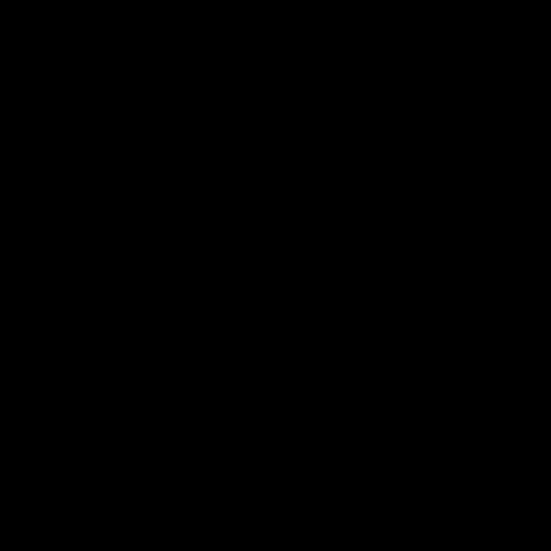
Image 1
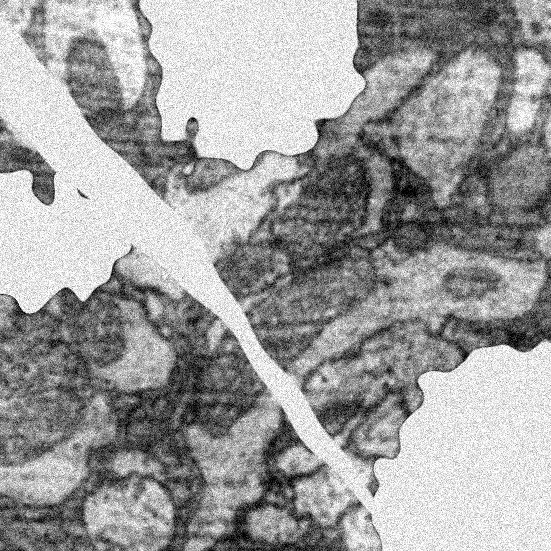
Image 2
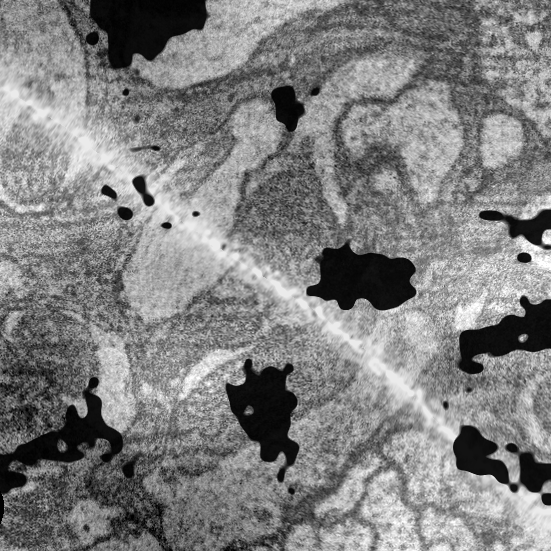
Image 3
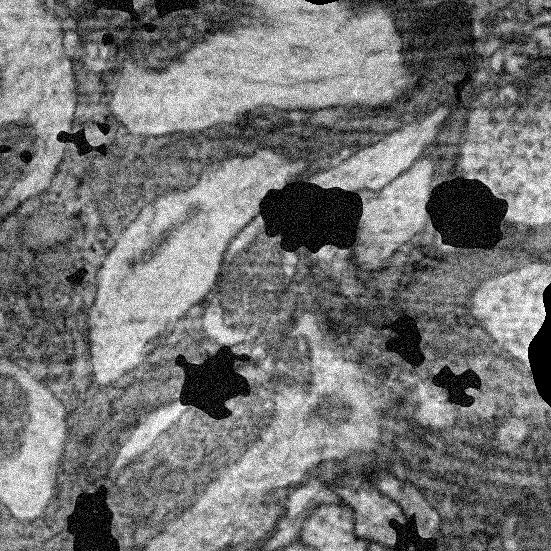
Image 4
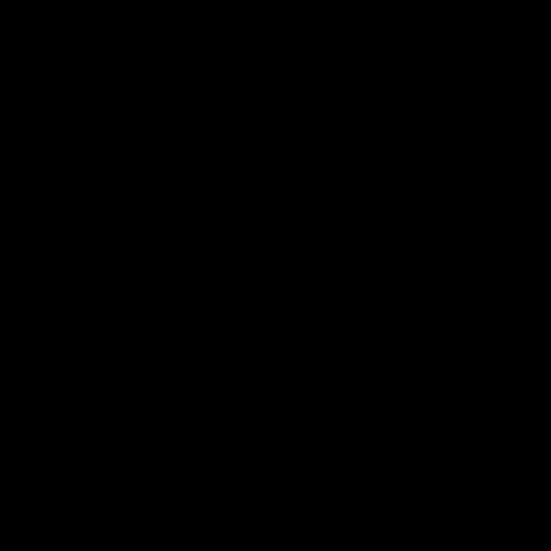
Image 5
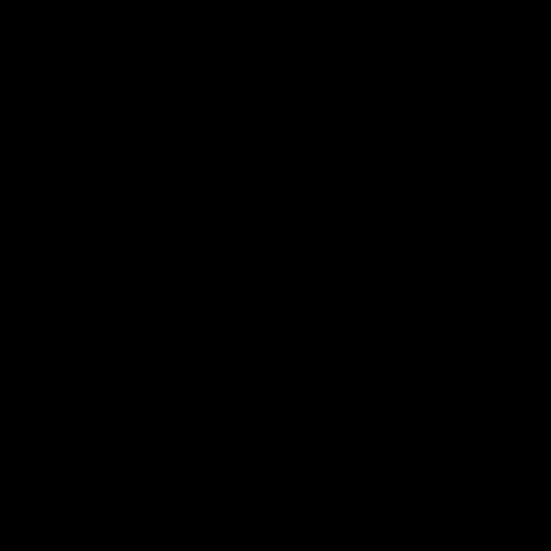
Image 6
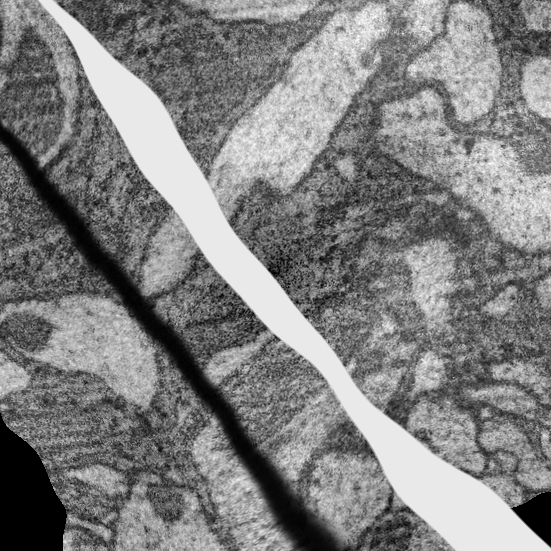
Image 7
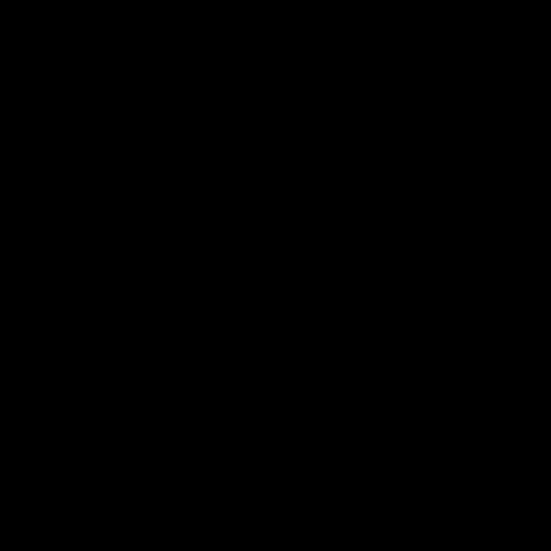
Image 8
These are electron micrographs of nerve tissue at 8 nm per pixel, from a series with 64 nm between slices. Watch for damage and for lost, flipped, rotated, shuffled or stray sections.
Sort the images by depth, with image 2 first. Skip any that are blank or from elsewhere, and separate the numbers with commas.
2, 3, 4, 7

